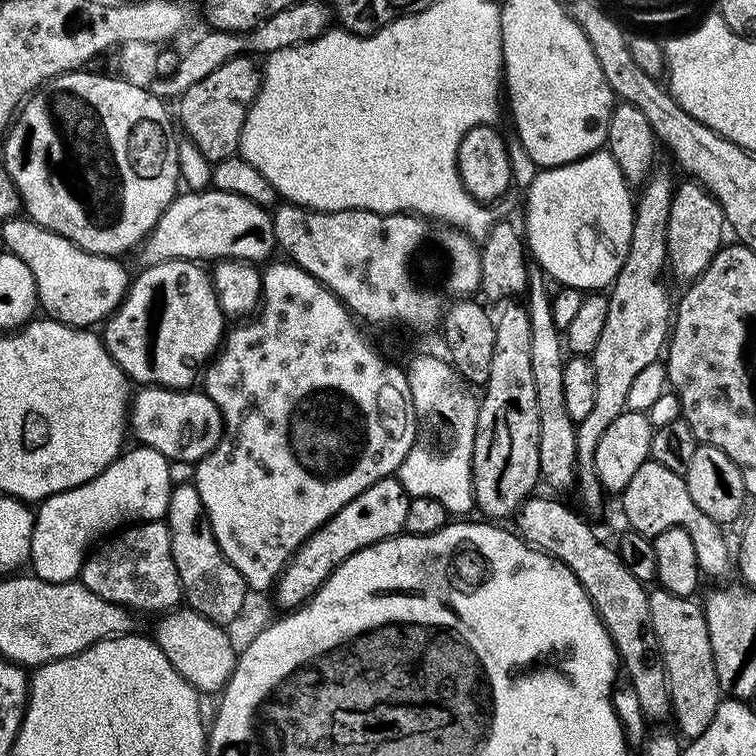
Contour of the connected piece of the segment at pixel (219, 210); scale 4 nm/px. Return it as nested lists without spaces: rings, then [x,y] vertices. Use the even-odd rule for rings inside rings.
[[[207,190],[202,192],[185,191],[170,202],[170,206],[152,227],[152,233],[145,238],[138,249],[140,264],[159,264],[161,260],[191,260],[193,262],[215,262],[217,260],[267,261],[268,255],[276,248],[276,235],[269,209],[250,202],[238,194]]]

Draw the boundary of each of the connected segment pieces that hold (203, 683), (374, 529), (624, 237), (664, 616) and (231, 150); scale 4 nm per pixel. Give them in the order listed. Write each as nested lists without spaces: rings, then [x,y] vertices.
[[[187,606],[173,609],[159,620],[154,633],[155,642],[180,676],[199,693],[222,692],[236,669],[238,655],[230,643],[227,629]]]
[[[395,475],[384,476],[374,486],[362,490],[358,498],[346,502],[334,518],[327,520],[292,555],[288,565],[280,573],[274,588],[274,604],[280,610],[295,610],[307,602],[313,594],[326,582],[326,578],[346,558],[350,558],[358,550],[392,536],[401,535],[405,531],[407,506],[410,497],[403,489],[402,482]]]
[[[604,148],[574,163],[537,171],[525,189],[523,228],[525,245],[529,255],[538,262],[537,267],[563,287],[577,288],[583,292],[596,292],[609,287],[629,256],[632,232],[628,228],[628,215],[634,211],[634,198],[629,190],[629,183],[618,162]]]
[[[663,590],[649,591],[648,601],[654,634],[658,638],[664,669],[668,675],[670,708],[680,727],[679,735],[698,737],[702,730],[706,730],[706,726],[710,726],[722,699],[714,658],[711,656],[710,634],[707,632],[707,622],[702,618],[701,605],[695,604],[695,599],[675,596]]]
[[[244,54],[237,55],[226,61],[224,65],[218,66],[212,74],[206,75],[202,81],[195,82],[178,97],[178,103],[180,103],[179,127],[180,124],[184,127],[183,135],[205,155],[208,161],[225,160],[239,153],[240,135],[244,129],[248,107],[255,102],[256,95],[260,92],[261,73],[258,71],[258,64],[252,60],[255,59]]]

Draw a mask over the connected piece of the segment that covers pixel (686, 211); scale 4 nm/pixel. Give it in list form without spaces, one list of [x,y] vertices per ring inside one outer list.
[[[684,183],[688,184],[681,188],[679,185],[672,194],[670,218],[666,226],[666,246],[671,275],[673,272],[683,282],[691,282],[712,265],[712,259],[725,243],[726,225],[720,203],[701,184]]]

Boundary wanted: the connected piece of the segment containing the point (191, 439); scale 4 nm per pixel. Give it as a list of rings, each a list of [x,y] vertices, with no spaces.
[[[144,386],[140,393],[133,395],[130,400],[130,432],[136,435],[141,445],[158,450],[158,454],[165,456],[169,462],[181,460],[189,466],[195,465],[206,454],[210,454],[218,446],[224,433],[224,419],[220,407],[212,401],[202,390],[173,390]]]

